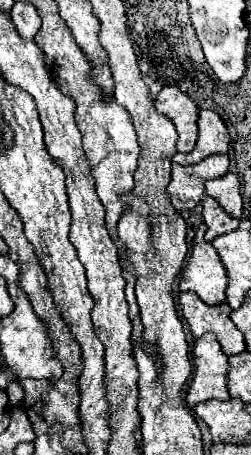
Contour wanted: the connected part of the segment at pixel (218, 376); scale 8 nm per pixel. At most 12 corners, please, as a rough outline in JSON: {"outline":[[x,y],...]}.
{"outline":[[216,335],[192,349],[188,407],[228,401],[228,357]]}

